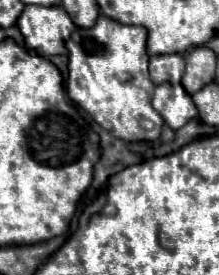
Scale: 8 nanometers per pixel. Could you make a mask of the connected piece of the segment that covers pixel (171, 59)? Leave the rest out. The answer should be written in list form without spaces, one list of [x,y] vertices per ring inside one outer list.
[[[165,54],[165,56],[151,56],[149,60],[149,74],[155,84],[179,84],[185,72],[185,60],[181,54]]]

